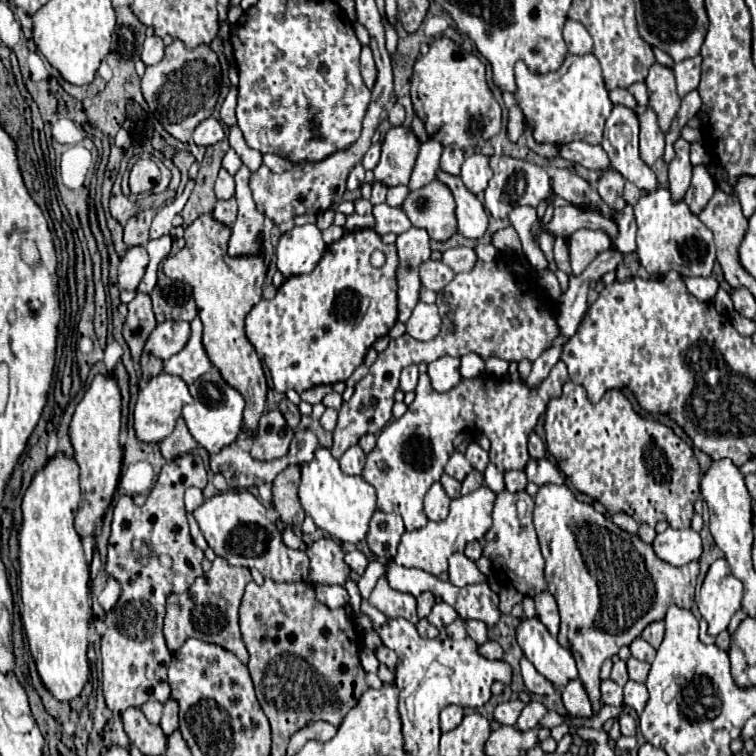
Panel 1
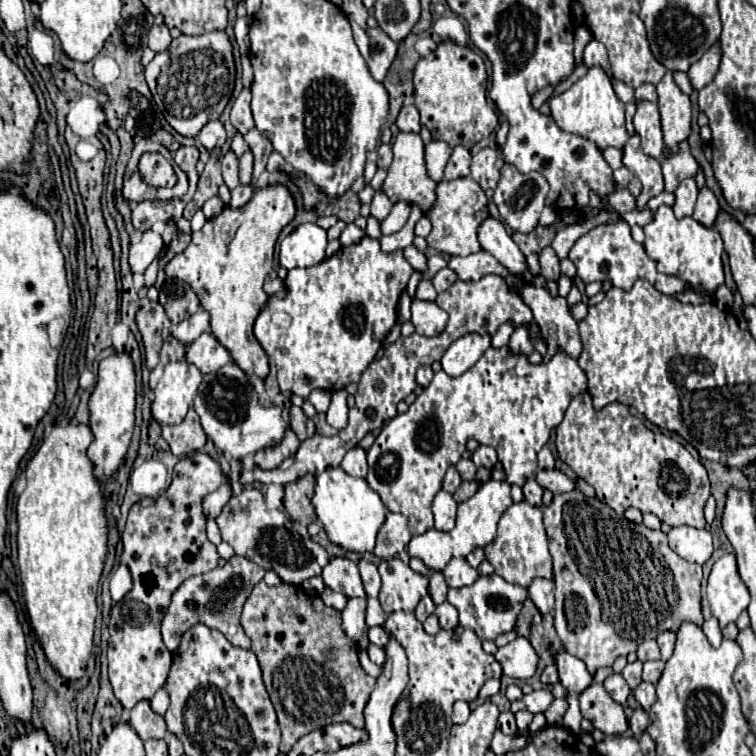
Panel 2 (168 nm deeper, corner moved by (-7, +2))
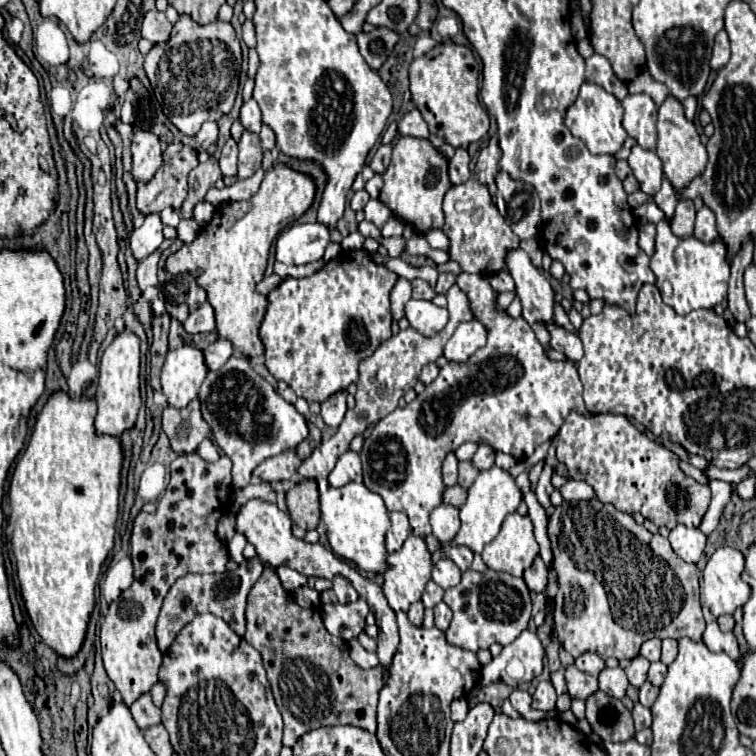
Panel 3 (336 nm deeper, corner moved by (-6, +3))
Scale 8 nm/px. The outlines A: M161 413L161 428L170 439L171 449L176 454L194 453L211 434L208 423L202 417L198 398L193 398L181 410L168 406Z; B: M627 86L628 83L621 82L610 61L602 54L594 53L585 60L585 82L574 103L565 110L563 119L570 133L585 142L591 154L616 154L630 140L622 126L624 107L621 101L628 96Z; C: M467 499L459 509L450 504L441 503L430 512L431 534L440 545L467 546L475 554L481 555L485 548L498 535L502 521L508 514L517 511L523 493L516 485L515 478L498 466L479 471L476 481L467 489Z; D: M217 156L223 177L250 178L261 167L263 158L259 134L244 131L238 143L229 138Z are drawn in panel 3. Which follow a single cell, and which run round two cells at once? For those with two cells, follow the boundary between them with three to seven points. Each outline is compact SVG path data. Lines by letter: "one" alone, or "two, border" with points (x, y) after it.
A: one
B: two, border (585, 81), (601, 85), (621, 100)
C: two, border (459, 509), (460, 525), (455, 535), (448, 542)
D: two, border (238, 143), (237, 159), (237, 175)

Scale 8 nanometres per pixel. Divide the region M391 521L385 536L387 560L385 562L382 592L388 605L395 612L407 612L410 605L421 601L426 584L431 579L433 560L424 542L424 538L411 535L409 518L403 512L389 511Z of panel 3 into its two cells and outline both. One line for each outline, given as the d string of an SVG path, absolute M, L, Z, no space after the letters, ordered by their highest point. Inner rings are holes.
M389 511L391 521L390 527L385 536L385 548L387 555L401 550L404 541L411 536L409 518L403 512Z
M408 536L401 550L387 555L384 573L381 573L383 577L381 588L390 608L395 612L407 612L410 605L421 601L426 584L431 579L432 568L433 560L431 560L428 547L424 538L418 536Z

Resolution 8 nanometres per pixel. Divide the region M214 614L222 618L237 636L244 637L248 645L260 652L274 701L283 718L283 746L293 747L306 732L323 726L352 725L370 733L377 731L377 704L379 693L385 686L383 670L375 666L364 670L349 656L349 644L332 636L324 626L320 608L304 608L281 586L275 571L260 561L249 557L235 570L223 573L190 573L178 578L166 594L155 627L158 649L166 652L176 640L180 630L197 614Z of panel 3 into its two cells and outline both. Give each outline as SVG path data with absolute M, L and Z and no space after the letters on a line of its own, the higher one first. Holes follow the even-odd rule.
M258 556L249 557L235 570L223 573L190 573L178 578L166 594L155 627L158 649L166 652L176 640L180 630L192 621L197 614L214 614L222 618L237 636L245 634L245 609L247 596L264 571L265 563Z
M265 565L264 571L260 575L259 580L251 588L247 596L247 608L245 609L245 634L243 634L244 640L248 642L248 645L253 646L260 652L260 657L263 660L264 669L266 669L266 676L270 685L271 692L273 694L274 701L278 705L278 710L283 718L283 746L293 747L299 738L301 738L306 732L321 728L323 726L337 726L337 725L352 725L357 728L366 730L370 733L376 733L377 731L377 704L379 702L379 693L385 686L383 681L383 670L381 667L375 666L371 670L364 670L354 663L349 656L349 644L345 640L332 636L324 626L322 619L322 613L320 608L309 607L304 608L300 606L296 600L294 600L293 593L290 593L281 586L279 578L276 576L275 571Z

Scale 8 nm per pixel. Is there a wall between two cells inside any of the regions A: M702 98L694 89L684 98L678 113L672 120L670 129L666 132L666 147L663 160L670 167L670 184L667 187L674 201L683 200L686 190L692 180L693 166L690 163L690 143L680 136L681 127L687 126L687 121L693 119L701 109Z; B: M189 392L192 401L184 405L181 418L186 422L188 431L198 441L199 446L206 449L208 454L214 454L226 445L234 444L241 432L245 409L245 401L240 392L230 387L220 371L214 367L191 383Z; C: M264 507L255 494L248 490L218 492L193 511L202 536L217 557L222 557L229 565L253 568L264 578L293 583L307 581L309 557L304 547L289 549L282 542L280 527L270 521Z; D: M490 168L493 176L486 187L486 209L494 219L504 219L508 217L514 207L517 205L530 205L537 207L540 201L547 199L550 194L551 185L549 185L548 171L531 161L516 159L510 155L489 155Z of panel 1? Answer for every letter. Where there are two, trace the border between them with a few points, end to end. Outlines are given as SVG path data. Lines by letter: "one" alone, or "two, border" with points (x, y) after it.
A: two, border (680, 137), (672, 144), (674, 156), (666, 163)
B: one
C: one
D: one

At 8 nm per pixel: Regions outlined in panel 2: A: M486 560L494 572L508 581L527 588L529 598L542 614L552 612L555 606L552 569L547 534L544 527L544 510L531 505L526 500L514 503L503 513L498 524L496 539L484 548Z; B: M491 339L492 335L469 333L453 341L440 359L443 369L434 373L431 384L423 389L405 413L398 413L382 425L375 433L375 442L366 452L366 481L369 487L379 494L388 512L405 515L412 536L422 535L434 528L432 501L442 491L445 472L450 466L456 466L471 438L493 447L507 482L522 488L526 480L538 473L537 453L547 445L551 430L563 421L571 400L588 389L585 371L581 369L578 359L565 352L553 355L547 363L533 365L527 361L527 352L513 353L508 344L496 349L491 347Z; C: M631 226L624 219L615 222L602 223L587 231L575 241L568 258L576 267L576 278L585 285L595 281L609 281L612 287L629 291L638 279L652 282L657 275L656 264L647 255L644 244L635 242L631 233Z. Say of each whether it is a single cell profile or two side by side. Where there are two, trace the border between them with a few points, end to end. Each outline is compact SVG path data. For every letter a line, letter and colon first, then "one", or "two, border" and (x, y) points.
A: two, border (551, 579), (536, 577), (528, 585), (528, 588)
B: two, border (490, 345), (461, 374), (451, 376), (442, 370)
C: one

